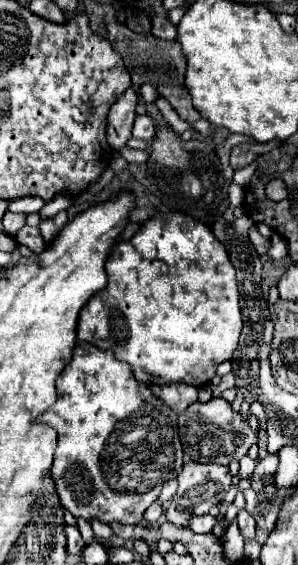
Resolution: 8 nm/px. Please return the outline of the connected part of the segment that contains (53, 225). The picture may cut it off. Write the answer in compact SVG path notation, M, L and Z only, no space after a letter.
M60 210L54 218L48 218L48 220L42 220L40 222L40 232L42 232L42 238L46 244L52 242L52 238L56 236L56 232L60 232L64 228L64 224L68 222L68 216L64 210Z

